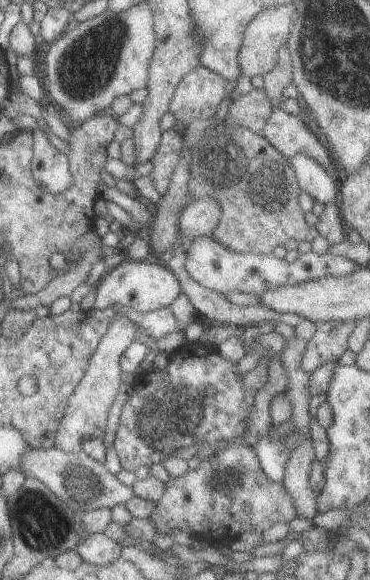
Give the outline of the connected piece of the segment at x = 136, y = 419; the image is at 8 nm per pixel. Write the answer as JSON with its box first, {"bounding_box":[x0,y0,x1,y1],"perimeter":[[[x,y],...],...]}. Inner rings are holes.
{"bounding_box":[113,353,255,472],"perimeter":[[[179,353],[169,354],[169,361],[161,370],[146,367],[136,373],[129,391],[129,398],[121,407],[120,421],[117,423],[113,439],[113,451],[119,459],[123,470],[136,472],[139,467],[149,468],[162,462],[177,449],[191,445],[211,444],[217,441],[240,442],[245,433],[247,413],[253,403],[255,391],[245,391],[241,387],[241,377],[236,372],[236,363],[222,359],[219,353],[203,353],[203,355],[187,355],[179,357]],[[205,387],[213,387],[213,395],[205,395]]]}

